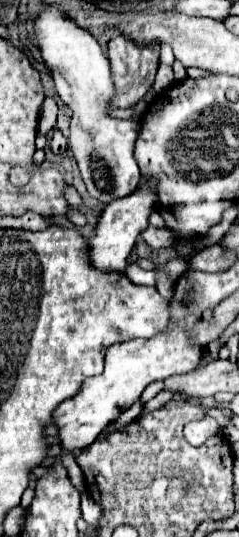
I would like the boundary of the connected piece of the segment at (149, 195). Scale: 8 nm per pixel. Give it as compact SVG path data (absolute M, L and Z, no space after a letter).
M147 180L143 186L139 186L133 194L127 198L113 200L105 206L105 210L99 216L95 236L87 242L89 250L89 264L103 272L123 272L127 268L127 258L139 238L139 234L147 228L149 214L157 210L155 202L155 180Z

